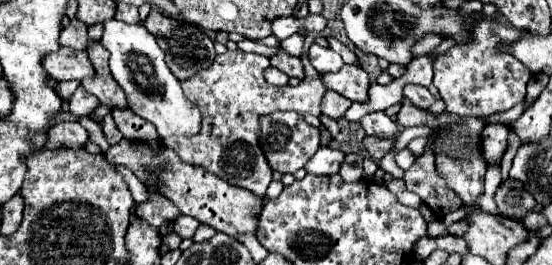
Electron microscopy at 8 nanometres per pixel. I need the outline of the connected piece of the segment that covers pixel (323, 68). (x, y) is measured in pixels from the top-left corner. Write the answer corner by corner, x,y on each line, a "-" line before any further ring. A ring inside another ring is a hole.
312,44
312,46
310,46
308,58
310,58
310,64
312,64
320,74
338,72
338,70
344,66
340,54
336,54
336,52
330,50
330,48
322,48
322,46
318,46
318,44

